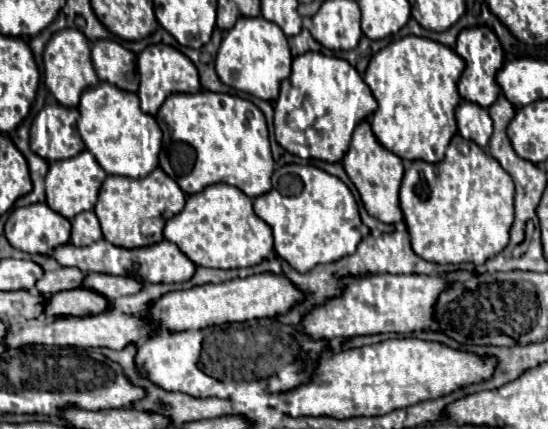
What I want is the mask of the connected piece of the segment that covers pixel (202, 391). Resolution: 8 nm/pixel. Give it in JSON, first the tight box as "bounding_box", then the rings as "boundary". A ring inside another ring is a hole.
{"bounding_box":[136,331,236,399],"boundary":[[[160,331],[152,335],[148,341],[144,341],[138,347],[136,365],[144,377],[148,377],[152,383],[160,385],[166,391],[182,391],[192,397],[220,397],[228,399],[234,397],[234,383],[236,381],[218,381],[210,375],[206,375],[200,369],[200,351],[202,351],[204,331]]]}

